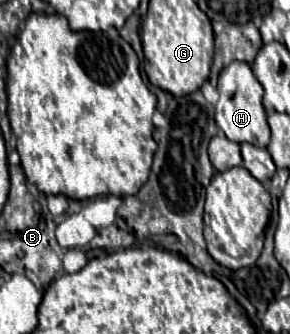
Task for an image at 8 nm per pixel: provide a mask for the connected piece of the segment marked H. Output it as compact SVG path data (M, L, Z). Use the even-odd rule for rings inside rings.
M233 61L231 65L227 65L219 75L217 91L219 91L219 101L215 105L215 121L217 127L225 133L225 137L235 143L251 143L257 147L267 147L271 131L261 103L263 97L261 83L255 79L251 65L245 65L245 61Z

